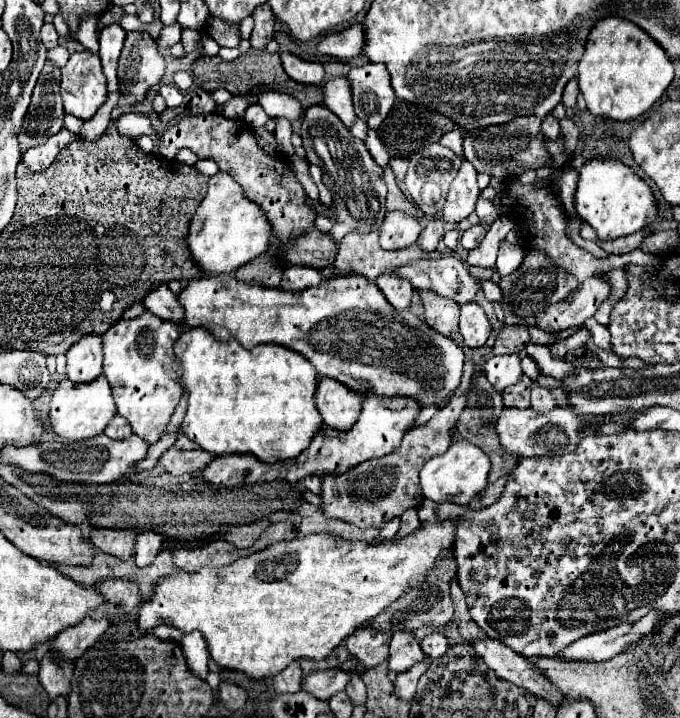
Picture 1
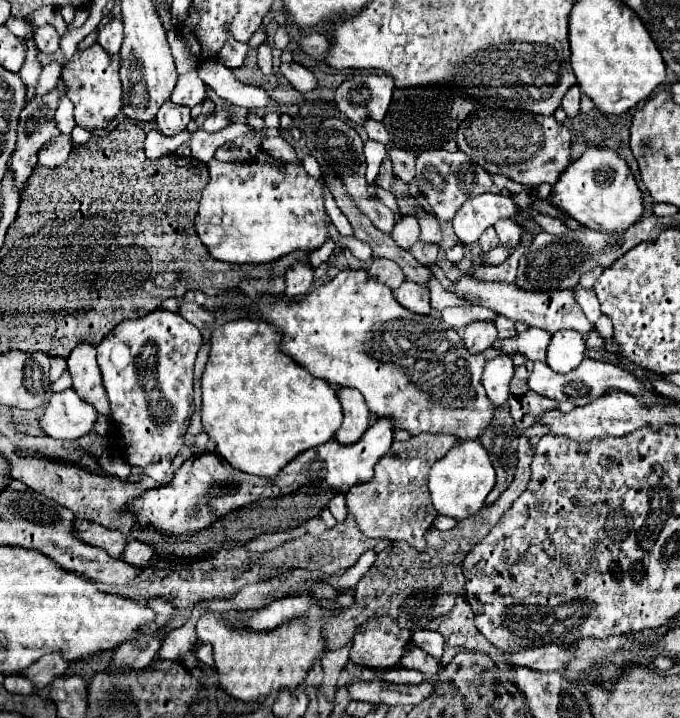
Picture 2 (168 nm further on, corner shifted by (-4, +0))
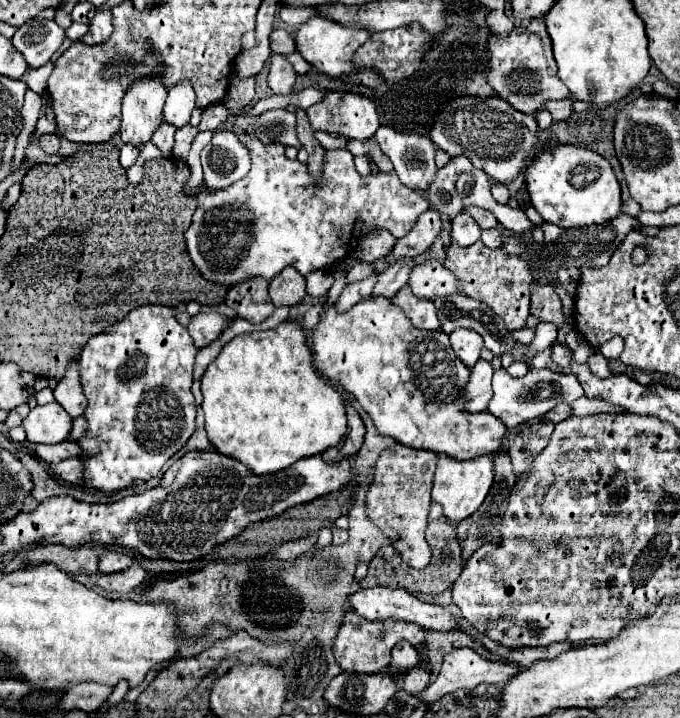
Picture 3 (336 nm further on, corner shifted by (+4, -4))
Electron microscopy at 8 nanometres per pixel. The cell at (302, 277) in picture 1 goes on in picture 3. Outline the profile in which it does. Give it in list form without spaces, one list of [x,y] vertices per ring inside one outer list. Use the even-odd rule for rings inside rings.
[[[287,268],[269,282],[269,296],[277,308],[297,306],[305,298],[305,278],[295,268]]]

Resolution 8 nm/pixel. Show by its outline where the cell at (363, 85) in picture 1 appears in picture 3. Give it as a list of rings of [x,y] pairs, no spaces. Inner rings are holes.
[[[329,92],[325,100],[307,108],[307,114],[313,130],[337,132],[355,140],[369,140],[381,126],[373,100],[351,92]]]

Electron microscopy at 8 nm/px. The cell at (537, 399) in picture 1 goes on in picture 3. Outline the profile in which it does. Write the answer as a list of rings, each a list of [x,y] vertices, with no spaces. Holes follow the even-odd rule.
[[[581,396],[571,406],[573,406],[573,416],[587,416],[587,414],[601,414],[601,412],[617,414],[613,412],[613,408],[609,408],[609,404],[601,404],[601,400],[589,400],[587,396]]]

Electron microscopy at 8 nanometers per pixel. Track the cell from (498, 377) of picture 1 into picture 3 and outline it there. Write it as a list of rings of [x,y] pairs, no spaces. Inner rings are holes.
[[[477,360],[477,364],[471,368],[471,376],[465,384],[465,412],[483,412],[487,402],[493,396],[491,390],[491,378],[493,368],[485,360]]]

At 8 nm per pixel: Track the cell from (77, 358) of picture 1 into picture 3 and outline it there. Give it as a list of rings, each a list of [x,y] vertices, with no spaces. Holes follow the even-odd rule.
[[[71,362],[67,366],[65,378],[55,388],[55,402],[59,402],[71,418],[83,416],[83,412],[87,408],[87,400],[85,400],[85,394],[81,390],[81,382],[79,382],[79,374],[77,374],[77,362],[75,364]]]

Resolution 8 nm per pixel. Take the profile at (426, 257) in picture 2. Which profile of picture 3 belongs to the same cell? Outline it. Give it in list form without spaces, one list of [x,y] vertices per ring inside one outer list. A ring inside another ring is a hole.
[[[403,258],[399,262],[395,262],[393,266],[389,266],[385,272],[381,272],[377,276],[377,284],[373,288],[371,296],[385,296],[385,298],[393,298],[409,280],[409,272],[413,270],[415,262],[411,258]]]

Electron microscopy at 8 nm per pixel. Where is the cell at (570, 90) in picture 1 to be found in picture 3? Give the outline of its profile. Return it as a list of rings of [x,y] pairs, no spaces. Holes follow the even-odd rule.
[[[565,98],[565,100],[561,100],[561,102],[547,100],[547,102],[545,102],[545,110],[551,112],[551,116],[553,116],[555,122],[565,120],[565,118],[569,118],[569,114],[571,114],[571,110],[573,110],[573,100],[571,100],[571,98]]]

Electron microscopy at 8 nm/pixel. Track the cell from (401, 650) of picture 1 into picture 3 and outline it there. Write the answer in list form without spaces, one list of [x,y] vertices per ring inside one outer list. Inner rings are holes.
[[[411,668],[403,678],[403,690],[407,690],[413,696],[417,696],[417,692],[423,692],[427,686],[429,686],[429,672],[425,672],[423,668]]]

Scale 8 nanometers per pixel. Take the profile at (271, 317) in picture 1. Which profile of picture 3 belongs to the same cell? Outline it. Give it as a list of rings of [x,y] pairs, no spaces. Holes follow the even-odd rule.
[[[367,298],[355,304],[349,312],[337,312],[335,306],[325,304],[319,324],[311,330],[313,336],[313,364],[333,384],[353,392],[355,400],[373,418],[377,430],[397,442],[431,450],[435,454],[447,454],[455,460],[469,460],[487,454],[499,454],[505,450],[503,438],[507,434],[505,424],[493,414],[467,414],[463,410],[465,396],[463,384],[469,380],[469,368],[453,354],[449,336],[441,330],[419,330],[407,320],[405,312],[391,304],[387,298]]]

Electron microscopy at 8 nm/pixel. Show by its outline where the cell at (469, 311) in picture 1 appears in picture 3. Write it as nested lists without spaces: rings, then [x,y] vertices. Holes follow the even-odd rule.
[[[455,330],[453,334],[449,334],[449,338],[451,338],[451,348],[457,354],[457,358],[465,362],[469,368],[473,368],[483,348],[481,336],[473,330]]]

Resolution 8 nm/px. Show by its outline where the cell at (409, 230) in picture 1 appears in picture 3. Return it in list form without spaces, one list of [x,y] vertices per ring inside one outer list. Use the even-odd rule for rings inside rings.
[[[431,208],[431,210],[427,210],[427,212],[423,212],[419,216],[417,224],[413,226],[413,230],[407,236],[403,236],[403,238],[397,240],[397,244],[393,248],[393,256],[397,260],[401,260],[405,256],[415,258],[415,256],[427,252],[429,246],[437,240],[439,232],[441,232],[441,218]]]

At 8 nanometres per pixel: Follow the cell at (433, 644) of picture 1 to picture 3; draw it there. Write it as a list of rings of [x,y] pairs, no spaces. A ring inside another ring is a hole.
[[[399,642],[393,648],[393,660],[389,666],[389,674],[397,676],[397,674],[405,674],[409,668],[415,668],[419,664],[419,654],[417,650],[409,644],[409,642]]]

